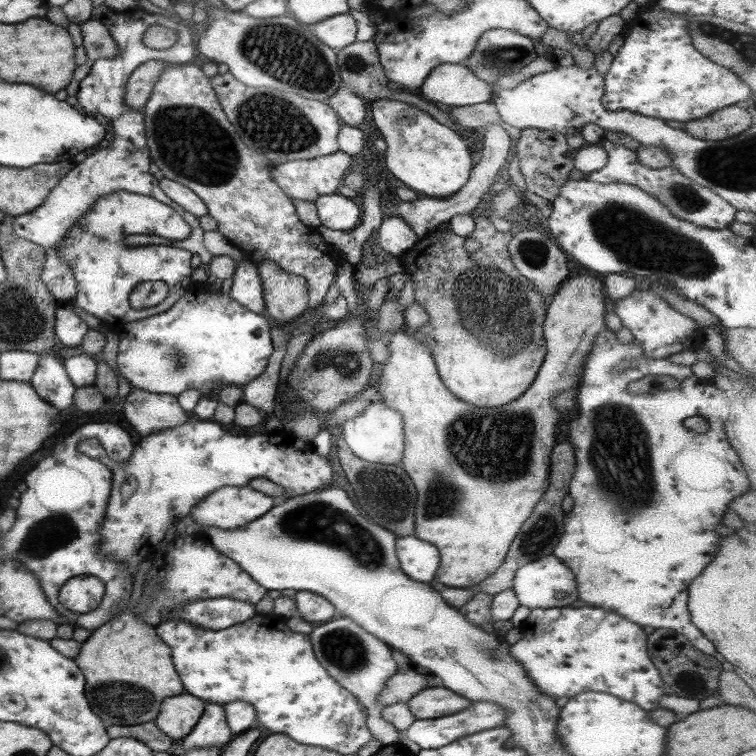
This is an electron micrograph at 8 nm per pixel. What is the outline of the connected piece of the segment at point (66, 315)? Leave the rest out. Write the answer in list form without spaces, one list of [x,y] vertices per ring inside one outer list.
[[[57,302],[54,334],[60,346],[77,346],[89,329],[72,310],[72,303]]]

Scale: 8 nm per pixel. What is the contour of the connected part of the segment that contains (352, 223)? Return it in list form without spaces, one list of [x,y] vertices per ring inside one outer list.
[[[336,193],[319,196],[313,204],[320,224],[325,228],[351,231],[361,220],[357,204]]]

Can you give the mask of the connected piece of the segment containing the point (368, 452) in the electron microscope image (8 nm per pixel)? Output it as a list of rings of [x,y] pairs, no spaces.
[[[371,402],[359,416],[343,423],[343,440],[349,450],[367,462],[397,464],[403,452],[403,420],[383,402]]]

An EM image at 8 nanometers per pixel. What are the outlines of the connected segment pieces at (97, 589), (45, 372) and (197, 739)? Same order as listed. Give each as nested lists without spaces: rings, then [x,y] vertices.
[[[77,576],[61,586],[59,600],[67,610],[85,614],[89,613],[89,610],[97,608],[101,594],[103,594],[103,588],[97,578]]]
[[[56,352],[45,356],[37,362],[37,368],[29,379],[29,384],[41,400],[51,404],[57,411],[64,411],[72,404],[75,386],[69,380],[62,359],[57,358]]]
[[[205,703],[203,714],[199,717],[191,732],[182,738],[183,750],[190,749],[222,749],[233,737],[225,722],[223,705]]]

